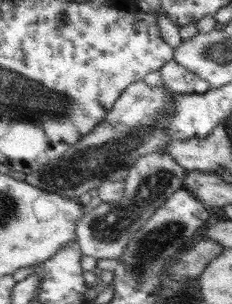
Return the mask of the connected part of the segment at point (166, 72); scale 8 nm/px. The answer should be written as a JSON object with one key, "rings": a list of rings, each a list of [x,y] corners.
{"rings":[[[174,59],[168,61],[158,71],[158,79],[162,81],[162,85],[168,91],[172,91],[176,95],[200,95],[210,89],[210,85],[206,81],[198,79],[198,75],[194,75],[192,71],[186,71],[184,67],[180,67]]]}

